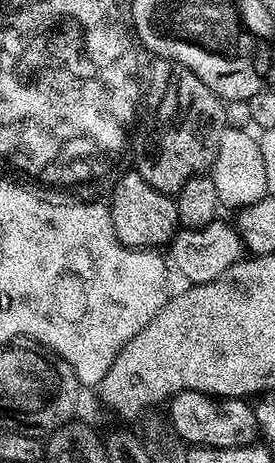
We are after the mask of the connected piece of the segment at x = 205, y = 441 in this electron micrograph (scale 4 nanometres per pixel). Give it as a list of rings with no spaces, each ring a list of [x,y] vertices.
[[[182,391],[169,400],[170,415],[168,422],[182,442],[196,447],[245,447],[255,442],[258,435],[258,422],[254,416],[254,408],[246,399],[219,399],[209,395],[201,395],[199,391]]]

